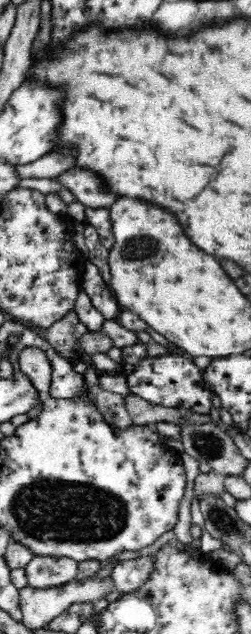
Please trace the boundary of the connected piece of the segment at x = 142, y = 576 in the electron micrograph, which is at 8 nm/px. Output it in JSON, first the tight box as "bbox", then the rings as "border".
{"bbox":[111,554,155,593],"border":[[[155,554],[121,561],[112,568],[111,580],[115,590],[129,593],[136,590],[150,574]]]}

